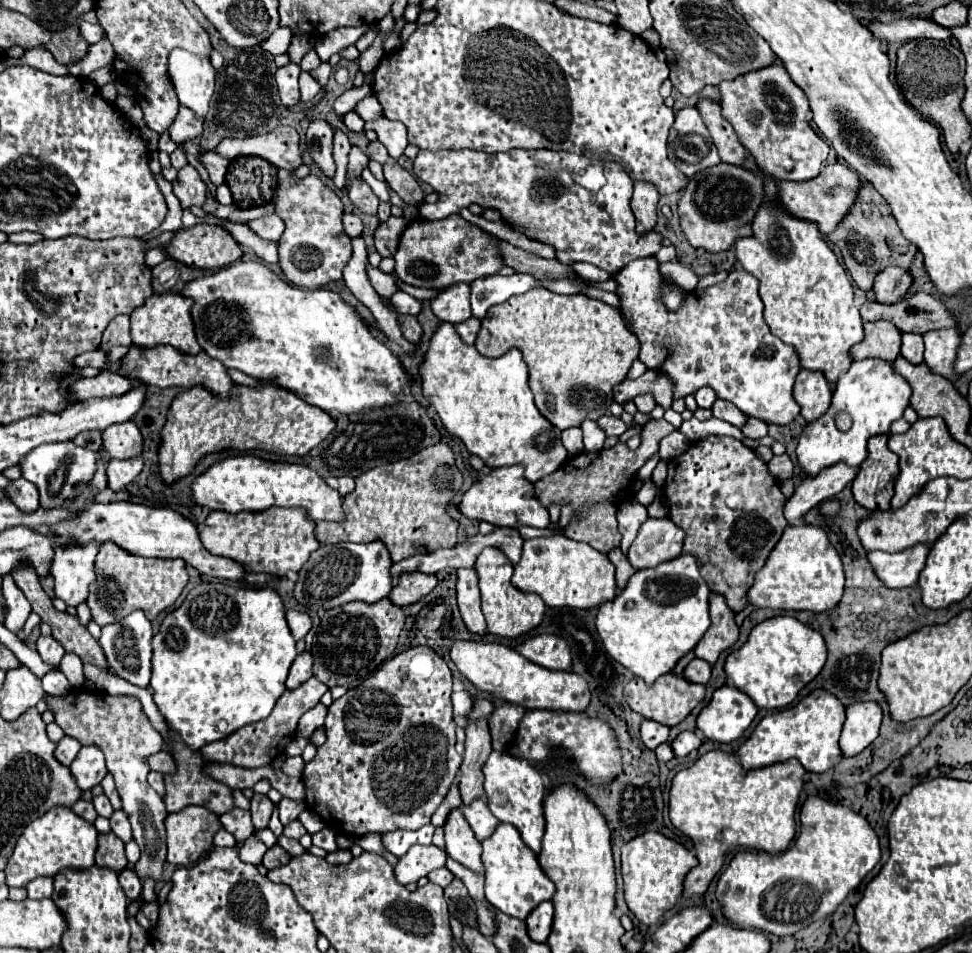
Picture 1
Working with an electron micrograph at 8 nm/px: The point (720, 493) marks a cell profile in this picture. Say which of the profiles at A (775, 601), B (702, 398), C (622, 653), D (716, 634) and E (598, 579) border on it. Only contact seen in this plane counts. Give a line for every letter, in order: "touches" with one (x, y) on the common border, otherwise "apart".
A: touches (764, 564)
B: apart
C: touches (699, 568)
D: touches (724, 600)
E: apart

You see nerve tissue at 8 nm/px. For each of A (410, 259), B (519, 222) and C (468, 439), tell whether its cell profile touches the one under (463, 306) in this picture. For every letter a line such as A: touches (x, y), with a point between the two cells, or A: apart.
A: touches (454, 284)
B: apart
C: touches (447, 323)

